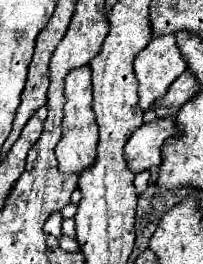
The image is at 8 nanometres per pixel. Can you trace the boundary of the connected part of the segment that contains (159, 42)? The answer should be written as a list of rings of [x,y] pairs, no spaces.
[[[174,35],[154,37],[146,49],[136,55],[134,73],[138,79],[138,97],[144,111],[162,97],[168,85],[186,71],[186,61]]]

